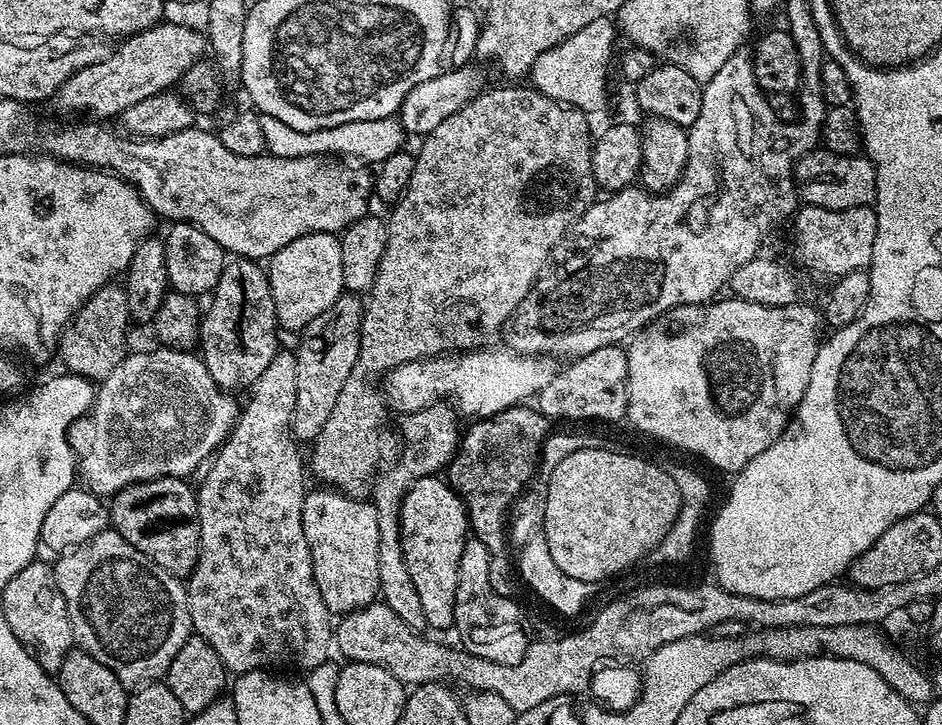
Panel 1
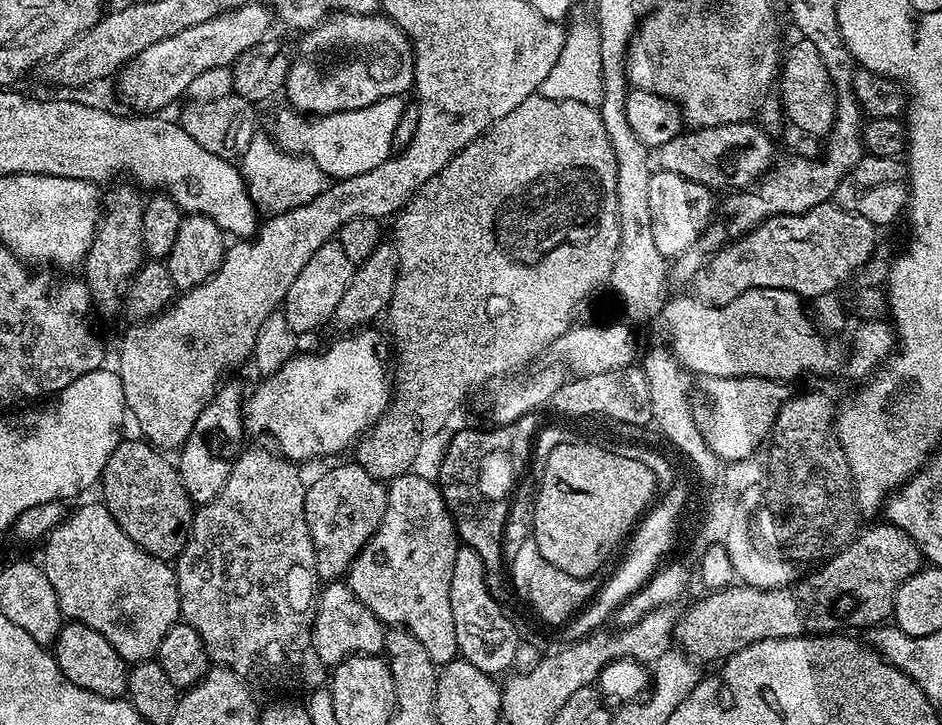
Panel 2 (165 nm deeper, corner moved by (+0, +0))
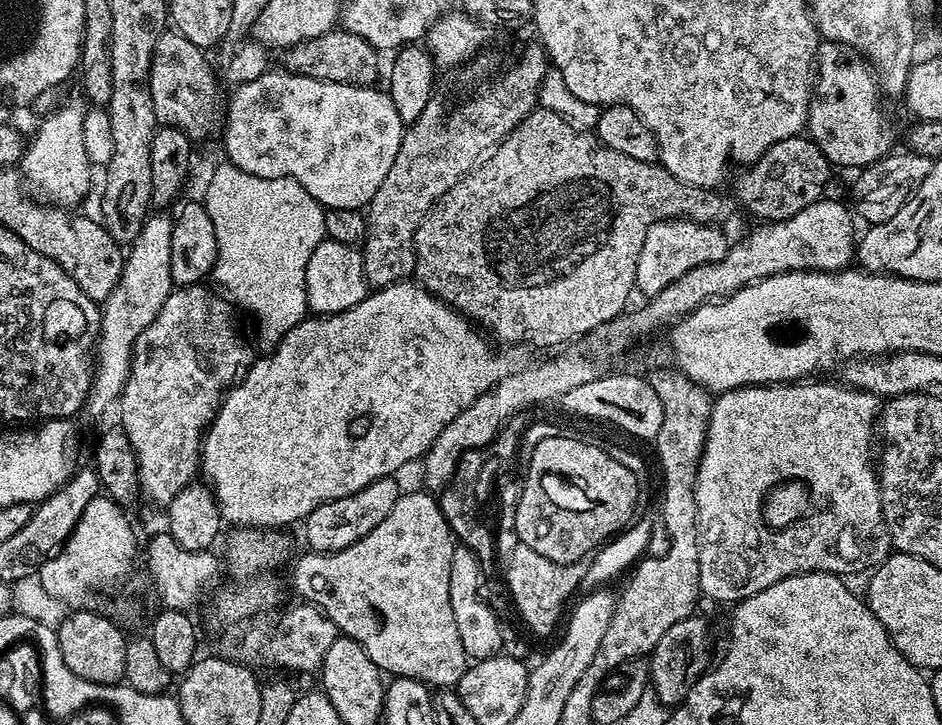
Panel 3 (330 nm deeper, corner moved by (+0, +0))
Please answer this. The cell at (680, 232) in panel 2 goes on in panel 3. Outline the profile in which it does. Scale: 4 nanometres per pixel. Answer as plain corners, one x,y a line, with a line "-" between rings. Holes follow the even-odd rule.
669,218
652,224
650,230
646,230
646,242
642,242
642,250
638,254
635,291
644,292
645,297
657,296
662,290
666,290
666,286
682,278
682,274
703,264
713,264
726,258
730,240
718,229
719,227
698,224
687,218

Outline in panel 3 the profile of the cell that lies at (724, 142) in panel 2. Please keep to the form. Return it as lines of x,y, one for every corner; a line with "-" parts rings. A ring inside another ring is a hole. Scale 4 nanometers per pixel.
791,136
776,142
755,164
743,169
734,184
734,192
739,202
759,221
788,220
825,195
830,171
832,165
811,137

